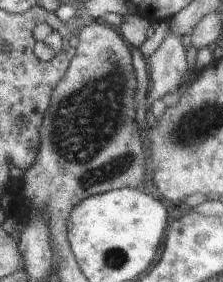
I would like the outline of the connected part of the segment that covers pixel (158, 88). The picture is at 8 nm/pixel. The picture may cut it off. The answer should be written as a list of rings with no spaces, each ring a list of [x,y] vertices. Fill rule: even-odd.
[[[170,31],[155,53],[146,60],[153,81],[149,98],[162,99],[184,83],[188,71],[187,50],[181,39]]]

